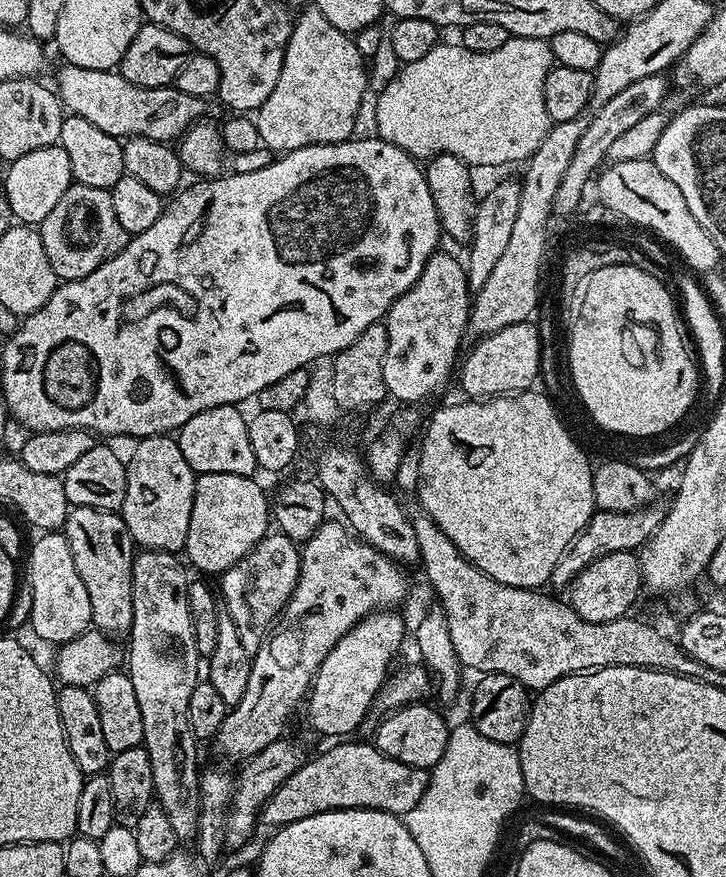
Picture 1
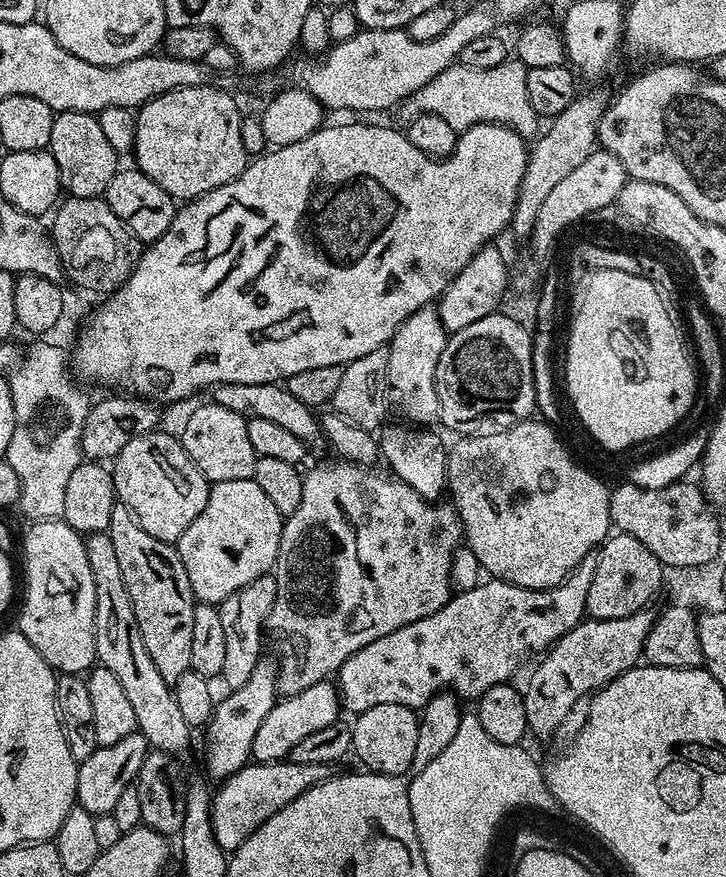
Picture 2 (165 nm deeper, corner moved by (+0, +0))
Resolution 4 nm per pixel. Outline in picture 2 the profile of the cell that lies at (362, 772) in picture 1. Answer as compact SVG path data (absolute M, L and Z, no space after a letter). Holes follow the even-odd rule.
M290 758L275 762L249 762L232 776L225 776L220 789L212 797L212 829L218 846L226 854L234 853L266 818L278 814L282 806L290 806L306 790L321 784L330 775L326 764L296 764Z

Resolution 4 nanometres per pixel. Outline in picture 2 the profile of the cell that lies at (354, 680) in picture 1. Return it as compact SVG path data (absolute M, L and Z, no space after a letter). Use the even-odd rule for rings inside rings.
M323 680L293 696L277 699L276 705L266 714L258 734L254 738L252 760L256 762L275 762L285 759L302 738L314 734L314 730L323 730L335 720L341 719L342 705L335 683Z

